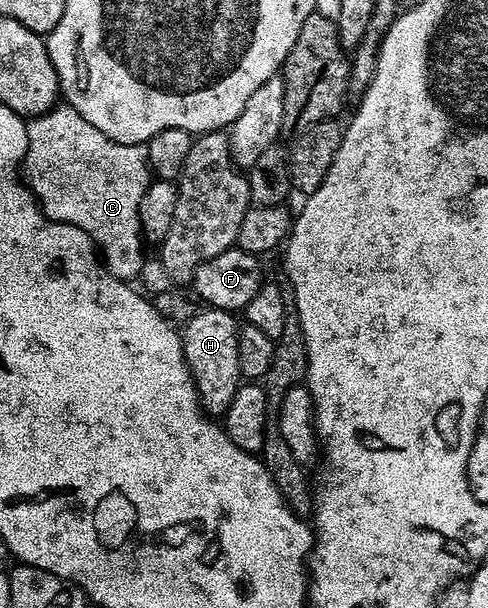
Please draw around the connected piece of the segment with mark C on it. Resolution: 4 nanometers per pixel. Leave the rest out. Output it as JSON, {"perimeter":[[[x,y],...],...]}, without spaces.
{"perimeter":[[[59,104],[48,114],[39,114],[27,122],[27,151],[23,157],[21,174],[25,182],[27,177],[26,185],[29,190],[31,185],[30,193],[47,218],[55,222],[67,222],[89,235],[103,259],[106,273],[112,279],[135,280],[140,277],[145,259],[145,238],[140,229],[138,205],[153,178],[147,164],[146,145],[130,146],[114,142],[105,136],[105,132],[93,128],[93,124],[89,124],[89,120],[85,120],[85,116],[81,116],[74,108]]]}

